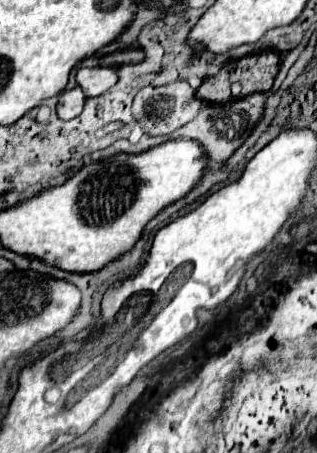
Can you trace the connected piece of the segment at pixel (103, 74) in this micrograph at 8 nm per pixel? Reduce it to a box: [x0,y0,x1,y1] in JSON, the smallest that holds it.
[76,66,118,98]

